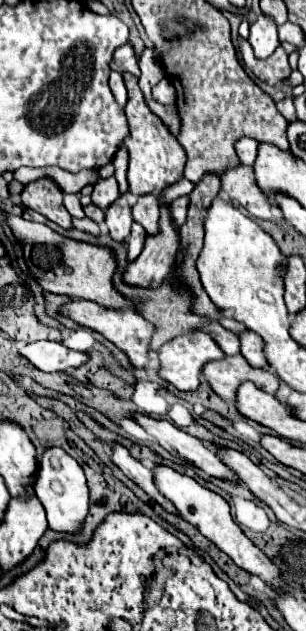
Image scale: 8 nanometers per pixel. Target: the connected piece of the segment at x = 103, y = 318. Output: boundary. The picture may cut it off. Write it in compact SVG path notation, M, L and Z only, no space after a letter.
M72 301L72 303L62 307L62 313L72 317L74 321L78 321L80 325L102 333L108 341L112 341L118 349L122 349L130 357L134 367L146 367L148 351L150 351L148 347L150 347L150 341L152 341L152 337L156 333L154 323L150 323L146 317L136 315L134 311L124 311L124 309L122 311L106 309L106 307L102 307L98 303L92 303L92 301Z

